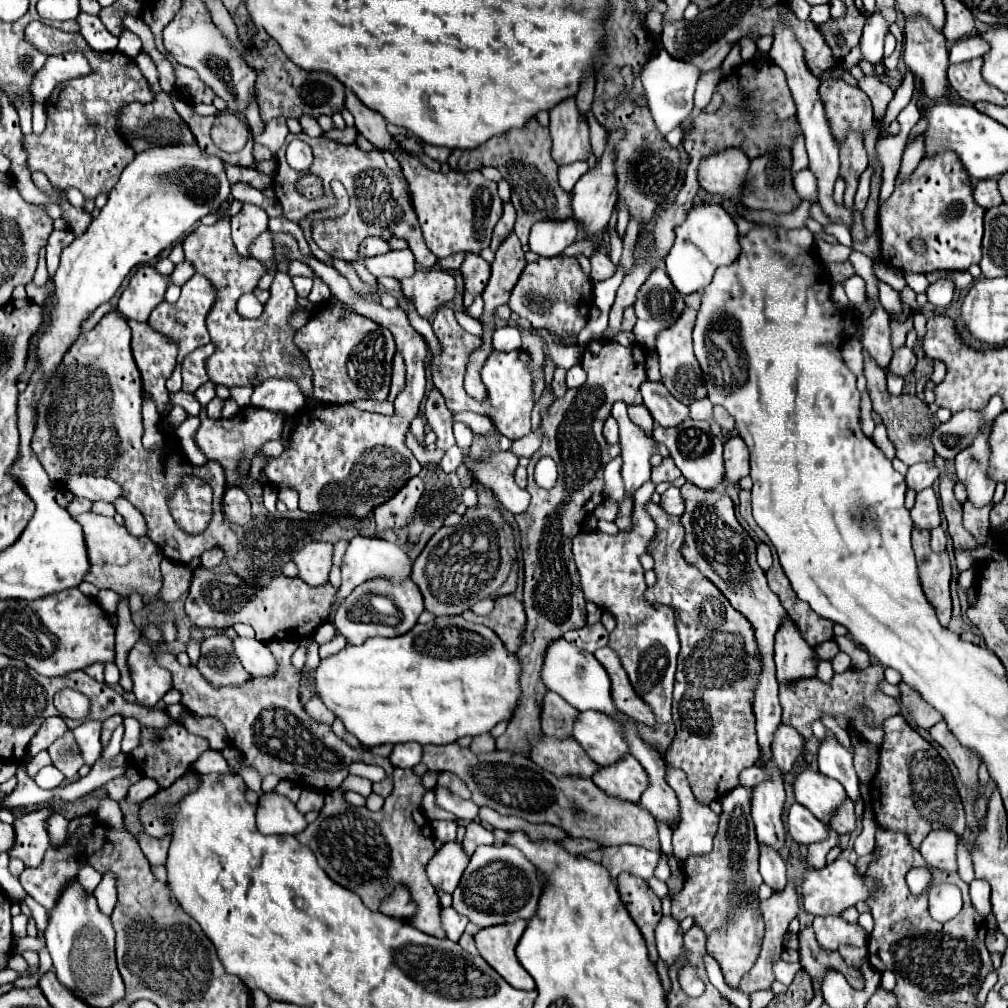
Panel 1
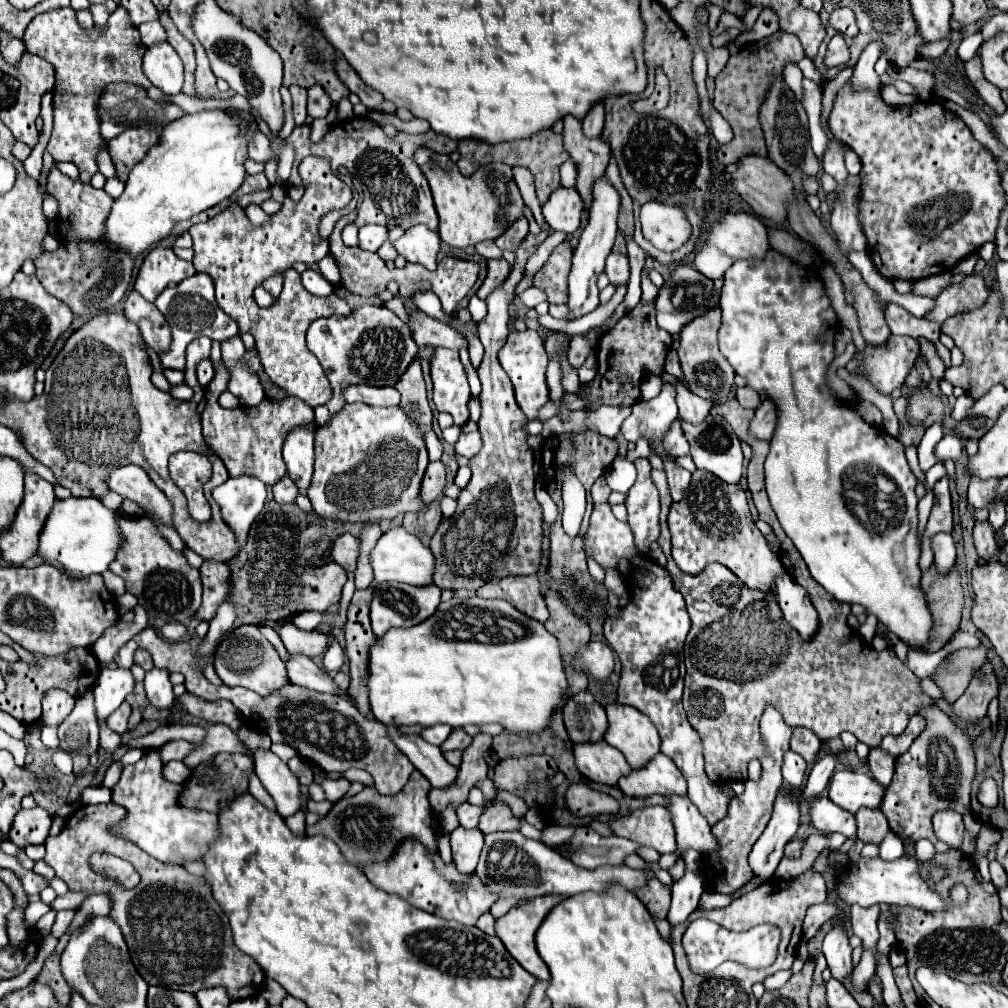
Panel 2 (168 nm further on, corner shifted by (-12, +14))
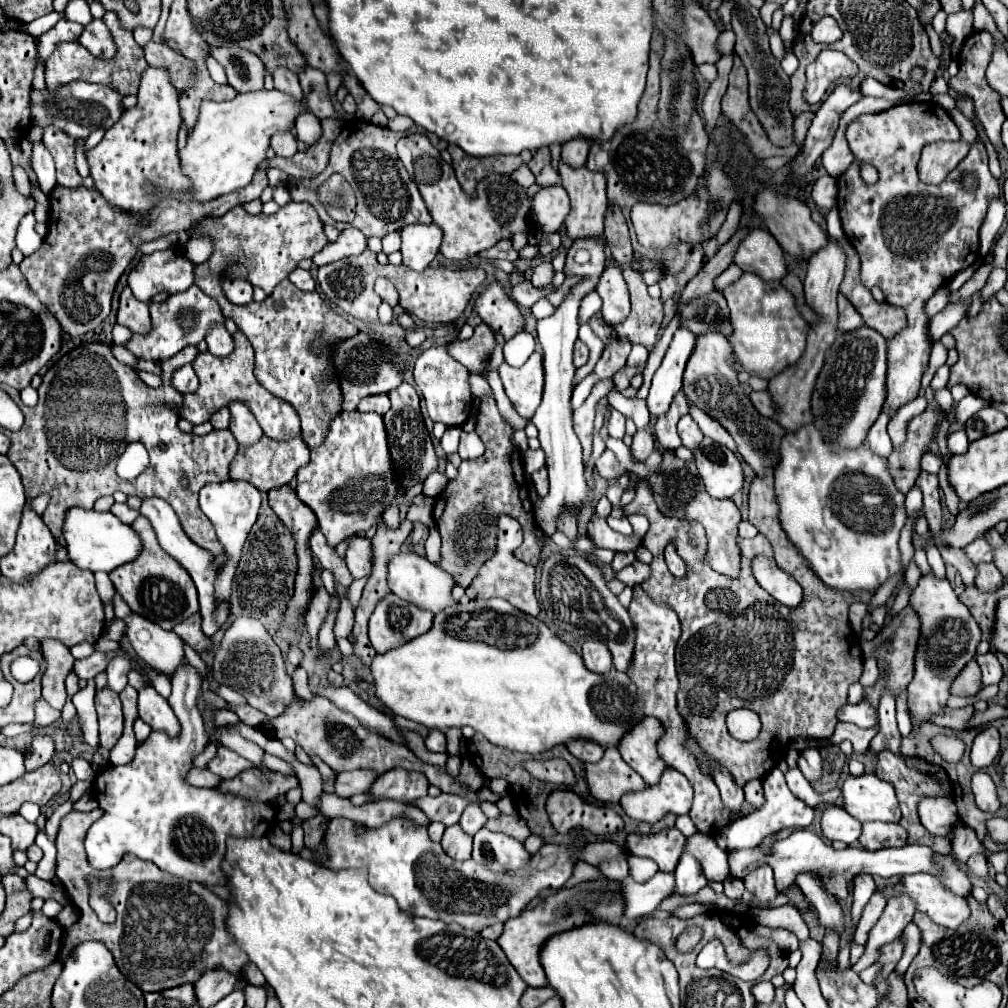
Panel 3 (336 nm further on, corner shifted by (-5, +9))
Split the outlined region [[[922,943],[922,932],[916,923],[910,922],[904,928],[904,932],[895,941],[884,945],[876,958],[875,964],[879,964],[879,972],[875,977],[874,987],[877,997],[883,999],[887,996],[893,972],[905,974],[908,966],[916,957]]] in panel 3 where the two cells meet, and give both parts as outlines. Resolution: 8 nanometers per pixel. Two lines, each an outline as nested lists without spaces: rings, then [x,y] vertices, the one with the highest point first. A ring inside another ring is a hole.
[[[910,922],[909,925],[904,928],[904,932],[901,935],[902,942],[904,943],[904,952],[900,958],[900,962],[896,966],[895,972],[899,974],[905,974],[908,966],[916,957],[920,950],[922,943],[922,932],[916,923]]]
[[[901,936],[895,941],[888,942],[884,945],[876,958],[875,964],[879,964],[879,972],[875,977],[874,987],[877,991],[877,997],[883,999],[887,996],[890,981],[893,972],[895,972],[898,962],[904,952],[904,943],[902,942]]]

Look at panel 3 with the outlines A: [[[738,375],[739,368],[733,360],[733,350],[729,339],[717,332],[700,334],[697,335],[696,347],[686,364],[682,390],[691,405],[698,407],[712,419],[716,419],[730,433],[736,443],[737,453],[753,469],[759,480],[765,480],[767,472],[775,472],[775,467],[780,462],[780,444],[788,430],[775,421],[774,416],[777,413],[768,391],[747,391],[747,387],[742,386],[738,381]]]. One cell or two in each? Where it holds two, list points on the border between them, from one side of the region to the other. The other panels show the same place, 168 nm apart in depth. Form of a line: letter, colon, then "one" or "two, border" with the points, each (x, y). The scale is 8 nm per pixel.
A: two, border (748, 391), (747, 397), (753, 405), (764, 416), (773, 418)

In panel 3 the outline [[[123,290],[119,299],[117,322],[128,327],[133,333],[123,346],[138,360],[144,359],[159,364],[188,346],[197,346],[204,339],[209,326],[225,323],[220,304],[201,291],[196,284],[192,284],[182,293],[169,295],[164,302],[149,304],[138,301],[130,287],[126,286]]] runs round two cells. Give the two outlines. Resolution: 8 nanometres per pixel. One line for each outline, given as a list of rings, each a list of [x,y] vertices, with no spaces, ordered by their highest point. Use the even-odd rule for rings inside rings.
[[[192,284],[182,293],[169,295],[164,302],[149,302],[149,310],[152,324],[149,333],[133,333],[123,346],[138,360],[144,359],[156,362],[156,364],[173,357],[178,351],[184,350],[188,346],[197,346],[204,339],[209,326],[225,323],[220,304],[213,297],[201,291],[196,284]]]
[[[126,286],[123,290],[119,299],[117,322],[128,327],[132,333],[149,333],[152,328],[149,304],[138,301],[130,287]]]

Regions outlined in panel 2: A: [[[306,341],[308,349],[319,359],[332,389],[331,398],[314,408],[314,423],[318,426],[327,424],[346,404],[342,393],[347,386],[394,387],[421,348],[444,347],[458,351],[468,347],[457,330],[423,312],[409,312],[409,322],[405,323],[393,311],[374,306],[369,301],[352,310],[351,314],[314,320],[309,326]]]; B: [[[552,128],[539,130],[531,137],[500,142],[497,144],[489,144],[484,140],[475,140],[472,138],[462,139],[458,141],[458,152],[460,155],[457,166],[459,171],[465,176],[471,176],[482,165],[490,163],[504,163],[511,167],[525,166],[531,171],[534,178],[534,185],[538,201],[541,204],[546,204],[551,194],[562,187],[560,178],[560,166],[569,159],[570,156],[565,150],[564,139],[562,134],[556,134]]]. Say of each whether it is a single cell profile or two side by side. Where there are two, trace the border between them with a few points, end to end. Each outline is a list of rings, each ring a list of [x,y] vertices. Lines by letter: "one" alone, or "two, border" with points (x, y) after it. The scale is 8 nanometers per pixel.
A: two, border (407, 323), (411, 339), (419, 349)
B: one

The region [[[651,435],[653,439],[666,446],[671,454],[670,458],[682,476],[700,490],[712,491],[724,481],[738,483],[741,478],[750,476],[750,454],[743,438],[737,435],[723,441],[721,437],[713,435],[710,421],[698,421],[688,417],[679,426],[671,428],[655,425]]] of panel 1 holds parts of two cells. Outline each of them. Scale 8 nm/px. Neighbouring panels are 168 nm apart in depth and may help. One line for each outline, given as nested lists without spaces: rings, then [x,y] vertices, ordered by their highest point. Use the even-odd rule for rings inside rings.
[[[690,417],[679,426],[663,428],[655,425],[652,438],[664,444],[669,451],[670,458],[675,462],[682,476],[687,481],[695,484],[700,490],[712,491],[726,481],[724,465],[724,441],[721,437],[714,436],[711,431],[710,421],[693,420]]]
[[[739,435],[724,441],[724,465],[727,482],[738,483],[741,478],[750,476],[750,454]]]

